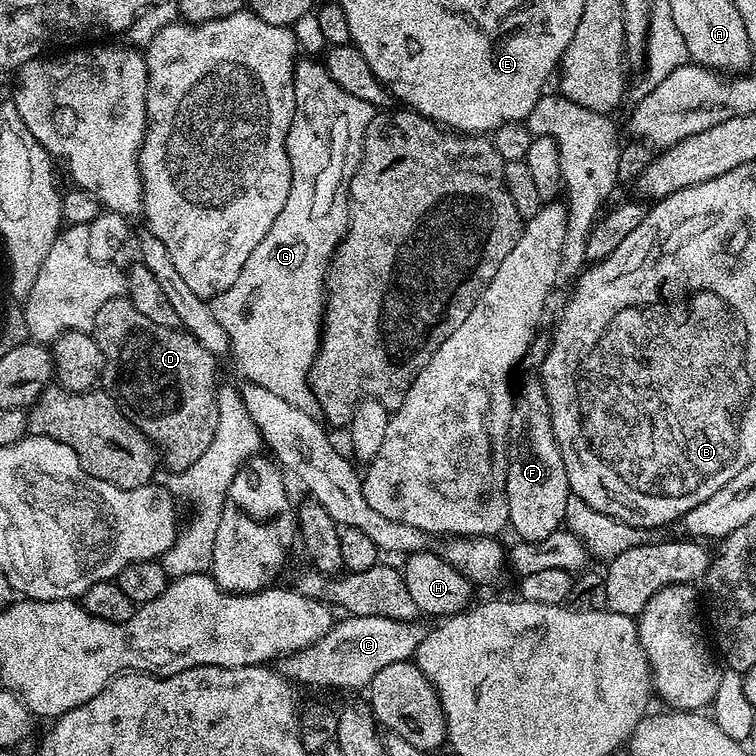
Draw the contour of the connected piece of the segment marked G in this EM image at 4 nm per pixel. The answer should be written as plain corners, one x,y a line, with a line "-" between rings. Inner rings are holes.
316,64
297,67
296,113
286,138
292,167
286,206
282,206
278,218
274,218
274,226
270,226
266,238
254,246
254,254
250,254
234,286
210,300
213,317
225,330
230,356
236,359
236,368
245,376
245,381
249,385
265,387
302,409
311,409
314,404
312,389
308,387
308,371
320,351
328,264
348,231
348,183
360,165
366,126
373,115
370,102
362,102
362,98
346,94
334,78
325,75
321,65
320,68

